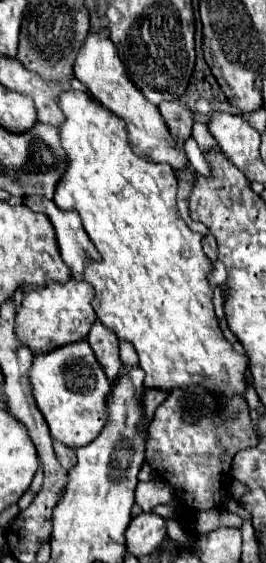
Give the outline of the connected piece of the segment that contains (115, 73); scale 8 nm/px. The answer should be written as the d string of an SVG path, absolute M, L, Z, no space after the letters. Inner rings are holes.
M94 31L88 33L84 47L80 49L80 55L76 57L76 63L74 63L74 75L78 77L78 81L82 85L86 85L86 89L98 99L98 103L102 107L106 107L108 111L112 111L120 119L124 119L124 123L128 127L130 143L140 157L152 159L152 163L160 163L160 161L170 163L172 169L178 169L178 171L188 167L190 161L186 157L186 151L178 149L182 143L176 143L176 139L172 139L170 129L168 129L166 121L162 119L158 107L152 105L150 101L146 101L144 95L136 89L136 85L126 77L126 71L118 57L116 45L108 39L106 33L102 33L102 35L94 33Z

